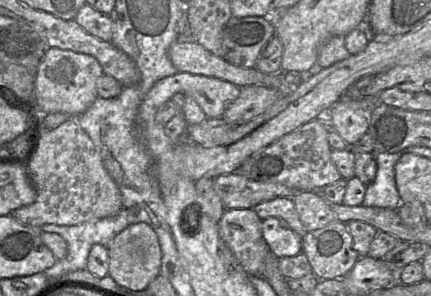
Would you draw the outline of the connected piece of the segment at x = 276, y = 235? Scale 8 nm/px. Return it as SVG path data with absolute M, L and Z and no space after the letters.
M281 218L262 220L262 234L270 251L278 258L291 257L302 252L302 239Z

